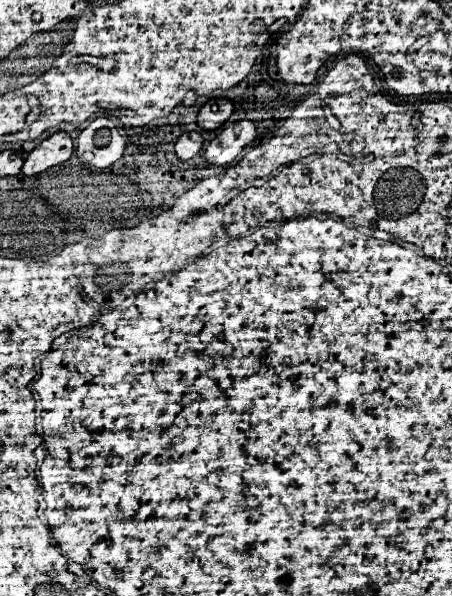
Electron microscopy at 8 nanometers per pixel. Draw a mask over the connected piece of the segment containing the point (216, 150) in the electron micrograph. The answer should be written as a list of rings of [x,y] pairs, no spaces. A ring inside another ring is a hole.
[[[236,121],[236,123],[226,123],[222,131],[208,143],[206,147],[206,161],[212,165],[228,165],[232,163],[244,147],[248,147],[256,137],[254,123],[250,121]]]

